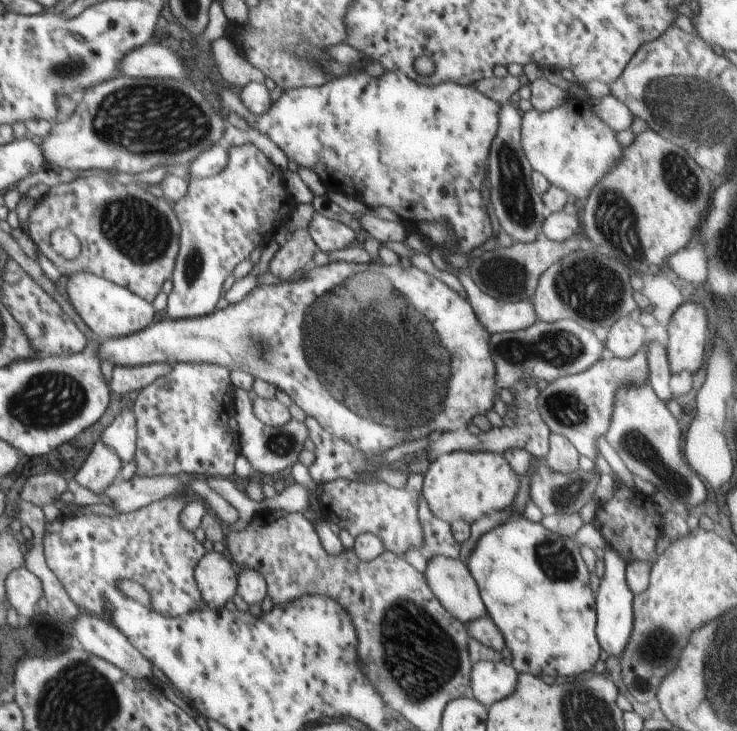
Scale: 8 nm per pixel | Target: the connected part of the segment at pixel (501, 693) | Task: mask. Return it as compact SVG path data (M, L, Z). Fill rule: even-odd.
M484 660L472 665L470 690L484 707L507 698L518 686L518 672L504 662Z

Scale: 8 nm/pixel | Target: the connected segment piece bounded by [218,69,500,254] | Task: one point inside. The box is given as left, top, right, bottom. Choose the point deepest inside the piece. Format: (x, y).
(423, 151)

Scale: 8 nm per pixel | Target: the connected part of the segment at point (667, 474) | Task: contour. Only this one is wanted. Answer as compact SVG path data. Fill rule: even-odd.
M649 383L638 388L630 386L628 390L620 388L616 392L614 412L605 438L632 475L654 484L670 504L680 503L691 510L706 500L706 488L700 476L690 468L684 449L682 453L682 428Z

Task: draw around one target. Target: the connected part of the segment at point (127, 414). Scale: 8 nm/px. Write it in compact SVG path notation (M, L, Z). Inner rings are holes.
M132 408L120 410L114 422L102 432L100 440L120 456L123 464L130 463L136 453L138 441L134 410Z

